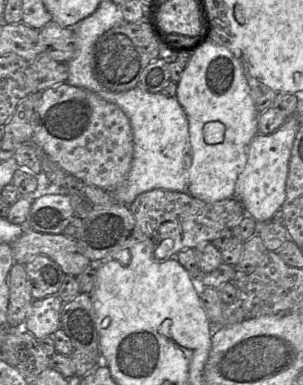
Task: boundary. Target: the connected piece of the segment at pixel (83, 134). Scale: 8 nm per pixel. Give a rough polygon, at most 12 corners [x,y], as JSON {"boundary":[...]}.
{"boundary":[[67,83],[40,93],[31,141],[109,193],[130,170],[127,116]]}

